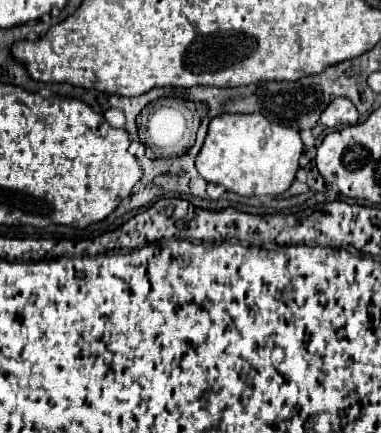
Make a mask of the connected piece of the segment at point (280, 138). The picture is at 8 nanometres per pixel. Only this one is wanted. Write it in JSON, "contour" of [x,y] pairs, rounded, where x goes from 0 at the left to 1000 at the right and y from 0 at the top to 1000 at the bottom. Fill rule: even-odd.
{"contour":[[[575,263],[554,277],[528,351],[512,365],[517,397],[559,425],[633,453],[732,453],[759,439],[785,393],[795,328],[780,300],[706,282],[690,263]]]}

